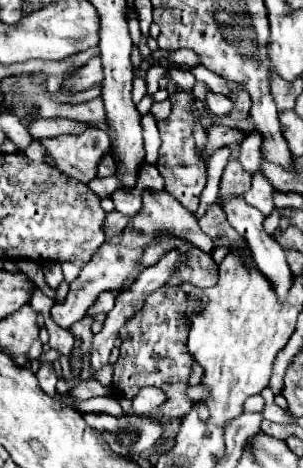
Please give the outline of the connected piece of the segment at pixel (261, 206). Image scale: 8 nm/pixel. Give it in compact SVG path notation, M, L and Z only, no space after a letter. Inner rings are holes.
M255 172L253 174L253 180L251 180L251 188L245 192L243 198L245 198L247 204L251 204L257 210L261 210L263 216L269 216L271 210L275 208L273 194L275 194L273 184L261 172Z

